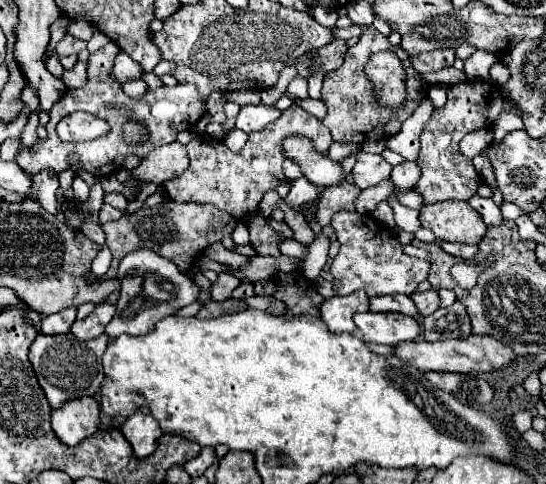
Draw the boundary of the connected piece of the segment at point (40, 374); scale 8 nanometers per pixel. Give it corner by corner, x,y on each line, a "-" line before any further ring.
38,334
30,346
30,362
34,366
38,384
44,388
46,398
52,408
62,408
68,400
90,396
90,392
98,392
100,382
104,378
102,372
102,354
108,344
108,336
98,336
90,342
82,342
72,334
56,334
42,336

